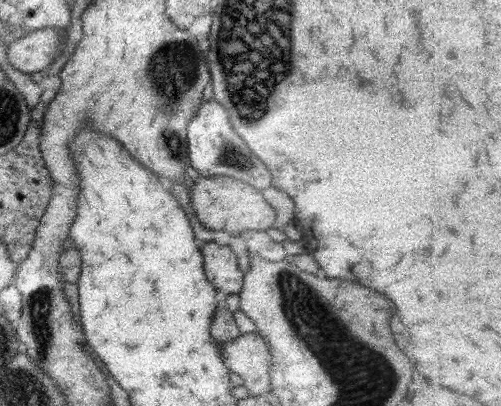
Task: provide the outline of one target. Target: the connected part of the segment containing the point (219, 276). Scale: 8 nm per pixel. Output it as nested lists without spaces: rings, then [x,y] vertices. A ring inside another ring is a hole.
[[[208,241],[203,245],[201,252],[204,256],[206,277],[216,291],[223,291],[227,295],[242,291],[244,274],[230,246]]]

